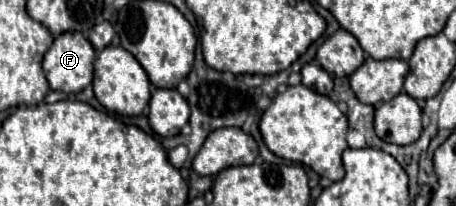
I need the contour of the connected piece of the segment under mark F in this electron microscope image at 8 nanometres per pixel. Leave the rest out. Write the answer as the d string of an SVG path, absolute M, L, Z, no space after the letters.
M62 33L46 51L42 69L52 91L80 93L92 83L94 47L82 33Z

